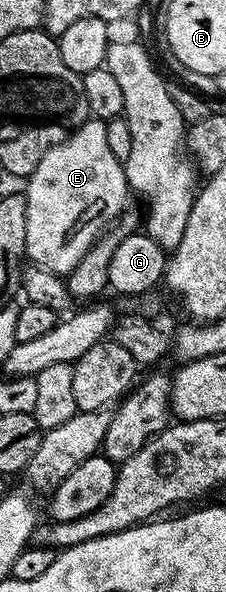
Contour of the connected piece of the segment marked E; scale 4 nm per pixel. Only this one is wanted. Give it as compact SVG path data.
M90 118L85 124L80 125L71 134L65 135L61 144L56 144L45 147L42 158L38 162L38 166L32 172L31 176L27 177L26 184L28 189L23 189L22 195L26 198L26 256L35 267L44 268L48 272L55 272L57 274L67 274L74 270L74 266L78 266L78 262L82 262L82 256L90 250L92 243L100 237L101 232L109 227L115 221L116 217L121 212L125 211L126 205L124 204L130 197L130 189L128 186L128 179L124 173L124 165L118 159L114 158L114 154L110 150L110 145L106 143L106 123L102 120Z

